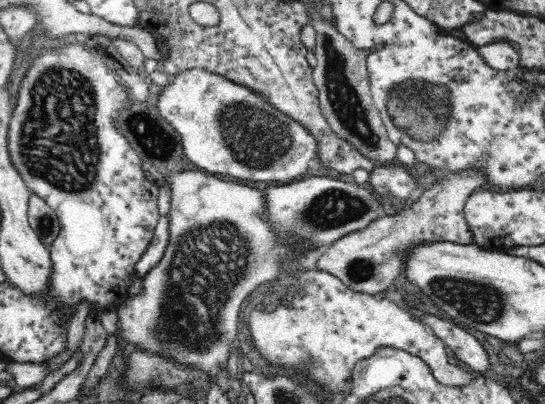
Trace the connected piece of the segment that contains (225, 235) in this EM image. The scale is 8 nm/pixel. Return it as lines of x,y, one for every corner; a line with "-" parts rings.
189,170
189,172
177,172
171,176
172,200
171,210
169,210
169,244
165,250
163,258
143,277
143,292
139,296
128,297
125,302
119,308
117,308
118,324
121,325
121,335
125,344
133,343
137,347
145,347
149,349
151,353
161,353
161,355
169,355
169,357
175,357
177,361
187,363
187,365
197,365
197,367
207,371
211,378
216,375
218,366
221,363
227,363
227,357
229,354
229,345
232,344
232,340
237,334
237,321
239,319
239,306
241,302
245,300
245,297
254,292
256,288
262,282
272,280
277,276
278,260
281,257
287,255
294,255
298,253
298,248
295,250
288,250
286,246
280,246
276,244
276,238
274,233
270,232
268,222
265,218
263,203
263,192
261,190
253,190
253,188
247,188
247,186
241,186
241,184
235,184
235,182
223,182
215,176
209,176
205,172
199,172
199,170

